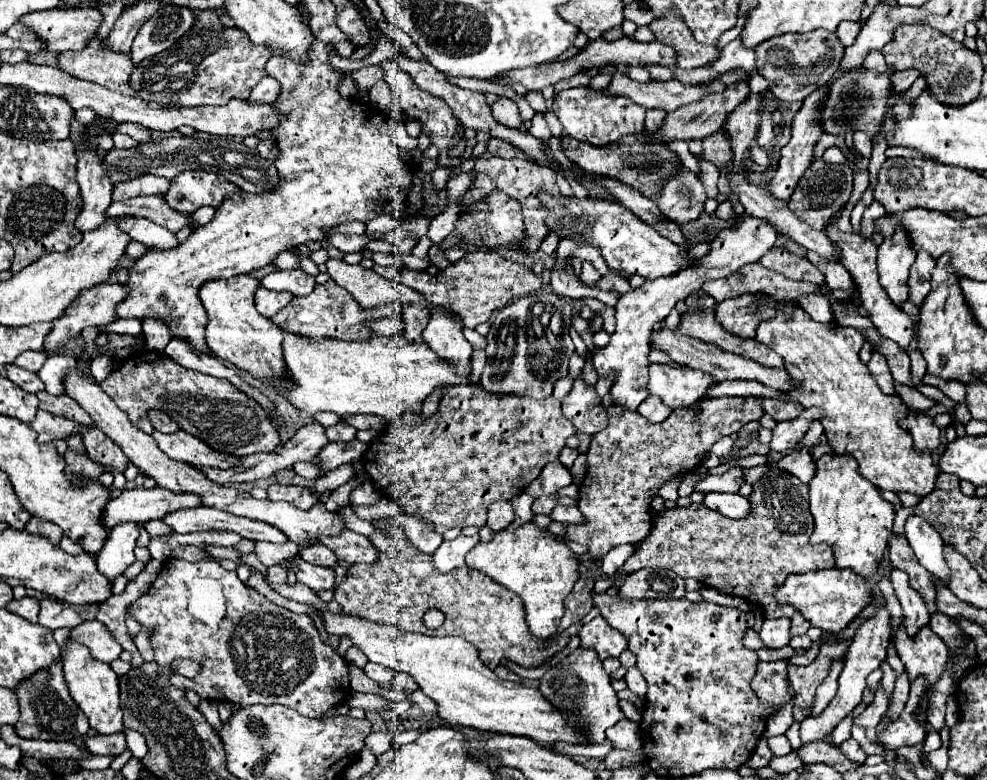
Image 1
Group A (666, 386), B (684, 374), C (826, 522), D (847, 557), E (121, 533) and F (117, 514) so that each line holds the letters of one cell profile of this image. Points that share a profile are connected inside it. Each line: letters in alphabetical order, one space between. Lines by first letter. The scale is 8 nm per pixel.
A B
C D
E
F

